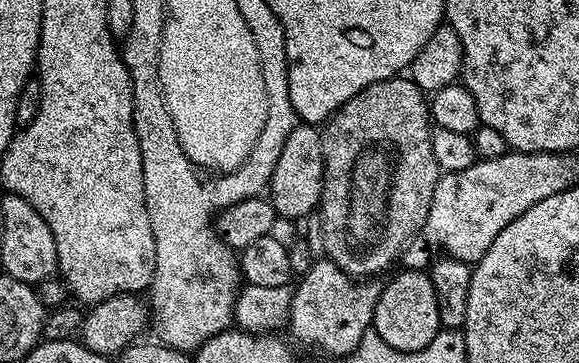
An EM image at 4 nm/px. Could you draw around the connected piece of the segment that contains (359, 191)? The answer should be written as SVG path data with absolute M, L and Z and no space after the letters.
M396 77L386 79L380 83L374 83L365 88L361 93L357 93L345 105L341 105L335 110L335 114L322 124L321 132L324 147L324 177L323 192L317 208L319 215L319 231L323 234L323 247L326 258L333 260L342 271L347 272L352 277L379 277L382 271L390 272L394 263L400 262L403 250L412 239L422 232L425 217L429 217L429 205L433 201L433 189L437 189L437 181L440 177L439 166L433 157L431 148L431 133L433 130L433 120L429 114L429 103L425 98L425 93L410 77Z

